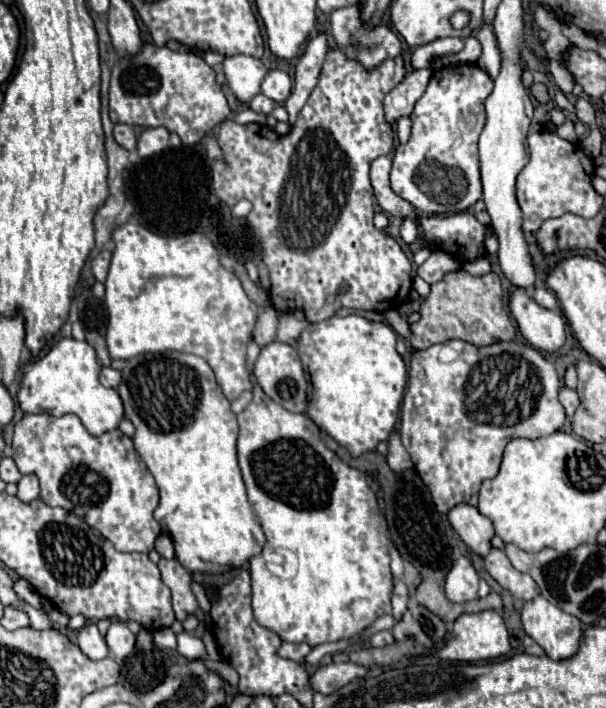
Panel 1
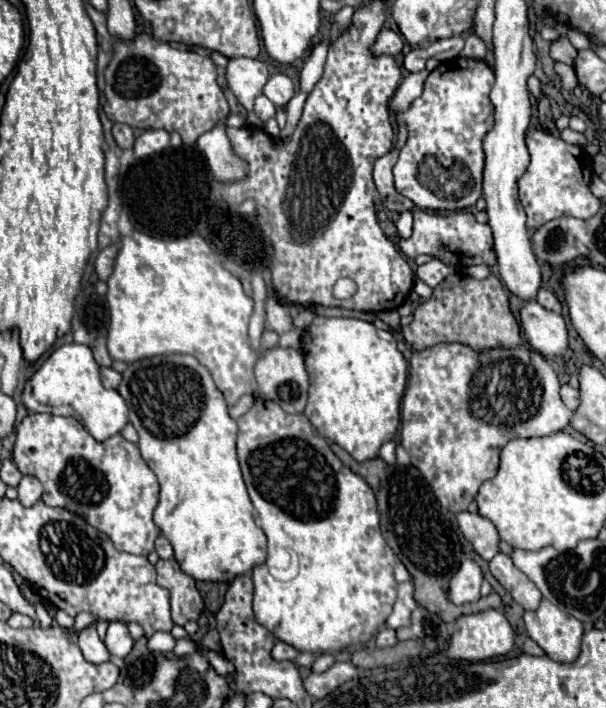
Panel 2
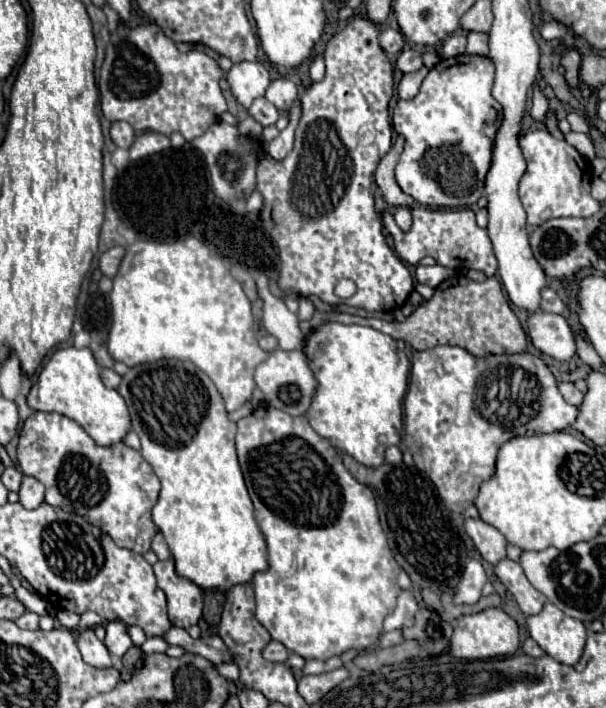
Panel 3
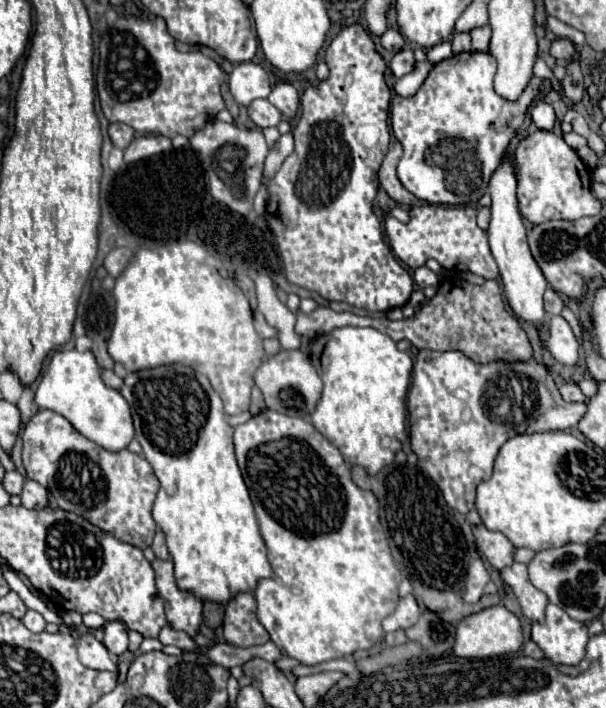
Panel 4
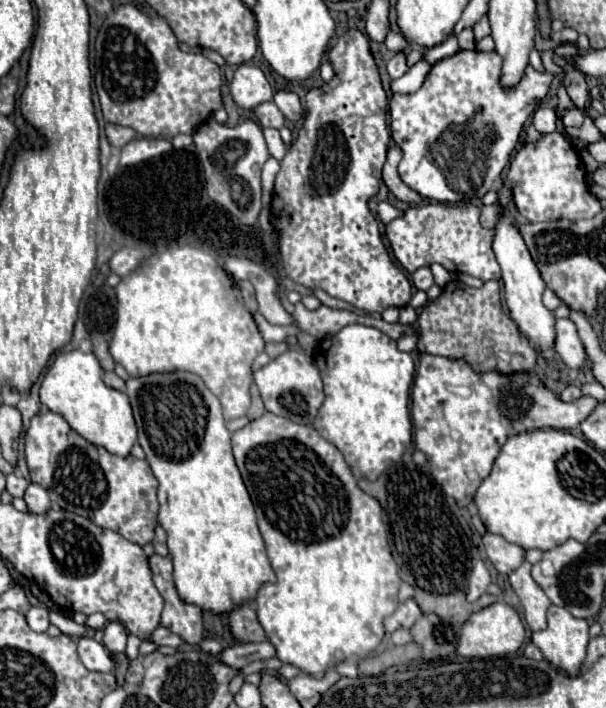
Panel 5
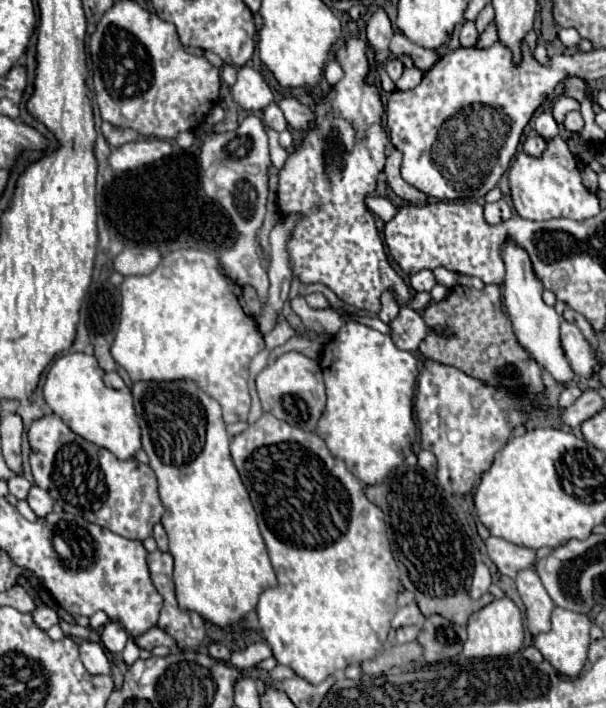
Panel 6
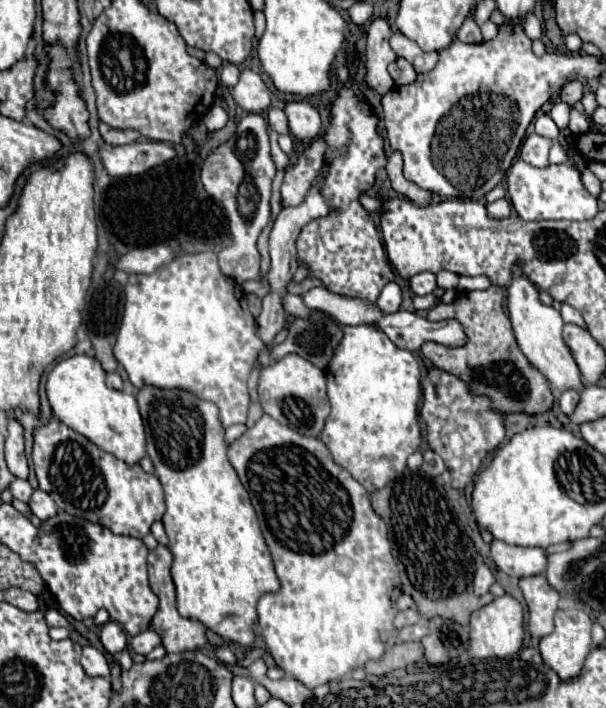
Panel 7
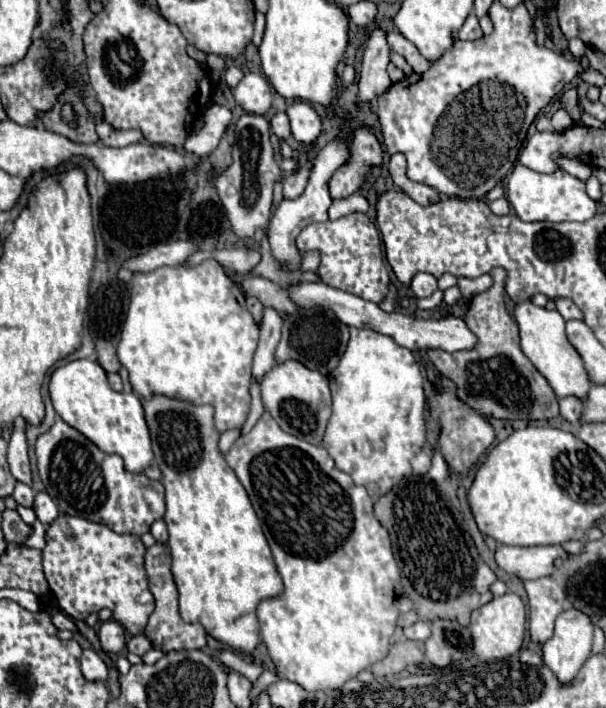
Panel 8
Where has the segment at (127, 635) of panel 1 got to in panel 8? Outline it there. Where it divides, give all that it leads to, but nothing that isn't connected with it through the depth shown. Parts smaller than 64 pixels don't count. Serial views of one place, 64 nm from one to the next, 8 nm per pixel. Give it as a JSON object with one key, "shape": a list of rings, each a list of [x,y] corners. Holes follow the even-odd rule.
{"shape":[[[108,620],[108,622],[102,622],[100,630],[98,630],[98,638],[100,638],[100,644],[104,648],[104,652],[122,652],[126,648],[126,636],[124,636],[124,628],[114,622],[114,620]]]}

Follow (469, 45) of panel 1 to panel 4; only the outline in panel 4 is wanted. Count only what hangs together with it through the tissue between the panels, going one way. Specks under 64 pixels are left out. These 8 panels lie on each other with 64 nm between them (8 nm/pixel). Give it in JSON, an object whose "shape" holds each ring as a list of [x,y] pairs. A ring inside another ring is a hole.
{"shape":[[[488,26],[474,28],[470,32],[470,36],[472,36],[472,50],[474,52],[488,52],[488,42],[490,42],[490,30],[488,30]]]}

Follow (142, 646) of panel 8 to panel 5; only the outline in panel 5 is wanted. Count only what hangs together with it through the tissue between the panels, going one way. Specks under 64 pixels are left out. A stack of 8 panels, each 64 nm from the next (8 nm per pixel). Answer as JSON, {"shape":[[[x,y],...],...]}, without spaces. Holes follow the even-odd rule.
{"shape":[[[158,626],[158,628],[152,632],[152,638],[150,638],[150,640],[156,642],[158,646],[174,646],[174,648],[180,648],[180,646],[186,644],[178,634],[170,632],[170,630],[164,628],[164,626]]]}

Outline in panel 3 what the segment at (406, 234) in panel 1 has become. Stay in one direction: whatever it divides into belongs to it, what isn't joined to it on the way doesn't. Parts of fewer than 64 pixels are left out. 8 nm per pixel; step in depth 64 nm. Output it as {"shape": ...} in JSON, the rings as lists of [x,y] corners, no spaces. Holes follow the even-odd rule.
{"shape":[[[398,208],[396,210],[396,224],[400,226],[400,230],[408,232],[410,230],[410,222],[412,222],[412,214],[408,208]]]}

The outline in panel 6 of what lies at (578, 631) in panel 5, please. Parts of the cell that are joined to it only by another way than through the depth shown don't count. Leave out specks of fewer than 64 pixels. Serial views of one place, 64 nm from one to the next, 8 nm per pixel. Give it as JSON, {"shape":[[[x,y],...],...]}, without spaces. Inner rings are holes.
{"shape":[[[554,608],[550,632],[538,634],[534,646],[542,656],[564,676],[578,676],[590,646],[590,620],[586,614],[572,614],[564,608]]]}

